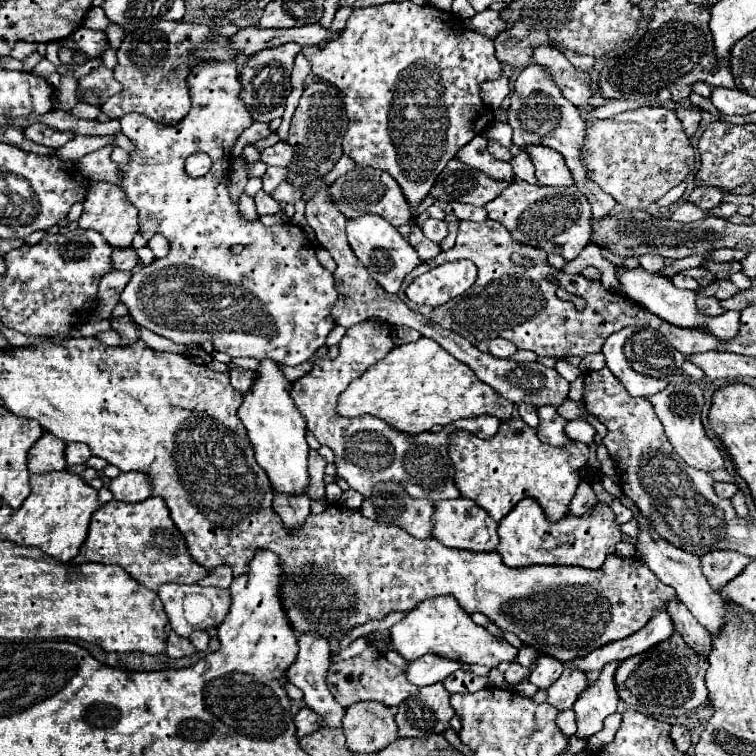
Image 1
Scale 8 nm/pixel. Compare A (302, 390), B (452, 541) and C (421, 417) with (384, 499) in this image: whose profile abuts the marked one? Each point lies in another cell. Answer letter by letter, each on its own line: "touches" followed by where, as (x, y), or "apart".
A: touches (403, 488)
B: touches (431, 519)
C: apart

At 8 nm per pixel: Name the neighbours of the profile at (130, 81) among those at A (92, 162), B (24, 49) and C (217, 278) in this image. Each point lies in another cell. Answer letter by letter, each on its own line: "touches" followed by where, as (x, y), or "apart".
A: apart
B: apart
C: touches (188, 91)

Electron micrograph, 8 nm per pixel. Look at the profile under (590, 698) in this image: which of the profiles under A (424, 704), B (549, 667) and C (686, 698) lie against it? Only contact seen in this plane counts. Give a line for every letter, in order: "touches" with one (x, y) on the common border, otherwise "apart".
A: apart
B: apart
C: touches (615, 683)

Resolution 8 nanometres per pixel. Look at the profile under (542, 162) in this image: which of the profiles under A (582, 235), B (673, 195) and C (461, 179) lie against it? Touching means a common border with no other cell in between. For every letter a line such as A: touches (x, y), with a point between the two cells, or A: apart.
A: touches (555, 186)
B: apart
C: apart

